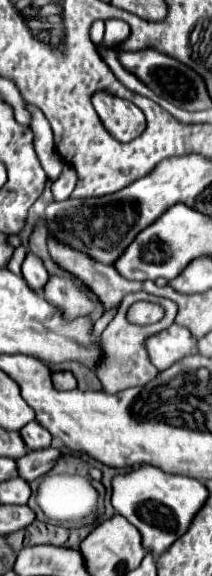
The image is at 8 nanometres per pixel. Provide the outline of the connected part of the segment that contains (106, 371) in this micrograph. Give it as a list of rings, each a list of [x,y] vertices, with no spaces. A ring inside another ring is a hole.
[[[139,291],[139,293],[129,293],[119,309],[117,309],[117,315],[113,317],[113,321],[107,325],[107,329],[101,333],[101,347],[105,347],[105,363],[101,363],[101,367],[97,367],[97,377],[101,381],[101,387],[103,391],[107,393],[117,393],[121,389],[127,389],[127,387],[135,387],[135,385],[143,385],[143,383],[149,383],[151,379],[155,379],[155,375],[159,373],[151,363],[149,363],[149,357],[143,349],[143,341],[151,335],[151,333],[157,333],[165,327],[169,327],[169,323],[173,323],[175,319],[175,313],[177,313],[177,305],[165,297],[157,297],[157,295],[151,295],[151,293],[145,293],[145,291]],[[135,301],[151,301],[151,303],[159,303],[163,309],[165,309],[165,315],[161,321],[153,323],[153,325],[133,325],[127,321],[127,309],[135,303]]]

